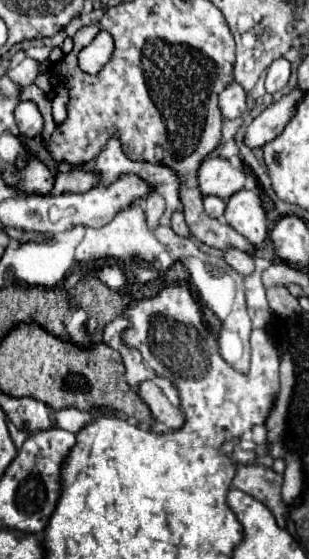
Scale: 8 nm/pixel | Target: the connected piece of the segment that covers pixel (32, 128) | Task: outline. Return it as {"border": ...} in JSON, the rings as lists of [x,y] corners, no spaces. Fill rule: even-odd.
{"border":[[[20,102],[16,106],[16,124],[20,128],[20,134],[26,138],[36,138],[42,132],[42,116],[34,102]]]}

